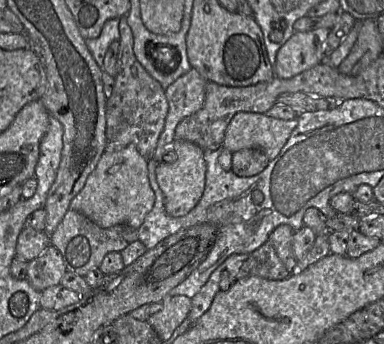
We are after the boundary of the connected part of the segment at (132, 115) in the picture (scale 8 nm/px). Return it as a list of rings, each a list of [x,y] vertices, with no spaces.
[[[126,17],[119,19],[120,32],[120,60],[115,78],[115,85],[106,105],[106,146],[105,151],[116,152],[127,145],[135,145],[138,151],[145,157],[151,158],[158,143],[159,136],[164,128],[168,114],[168,101],[165,89],[155,80],[140,64],[134,53],[134,36]]]

